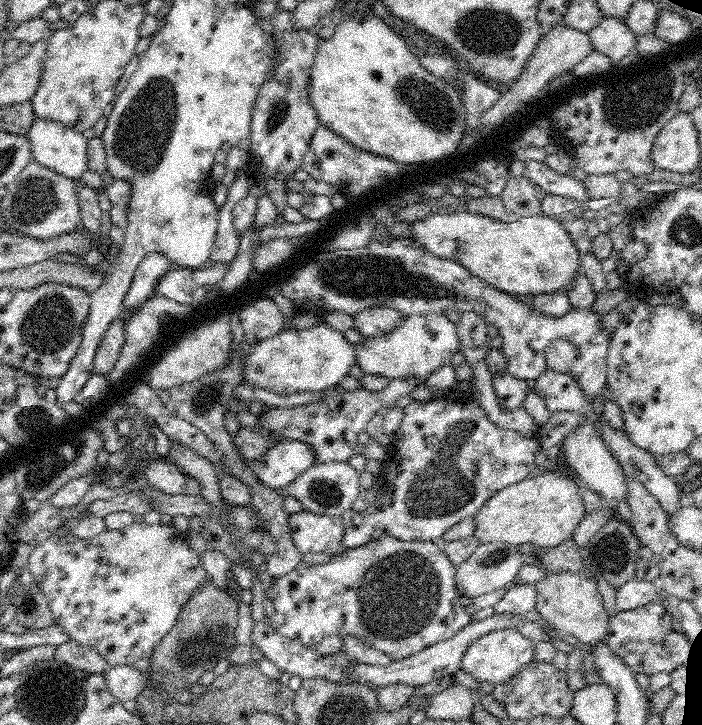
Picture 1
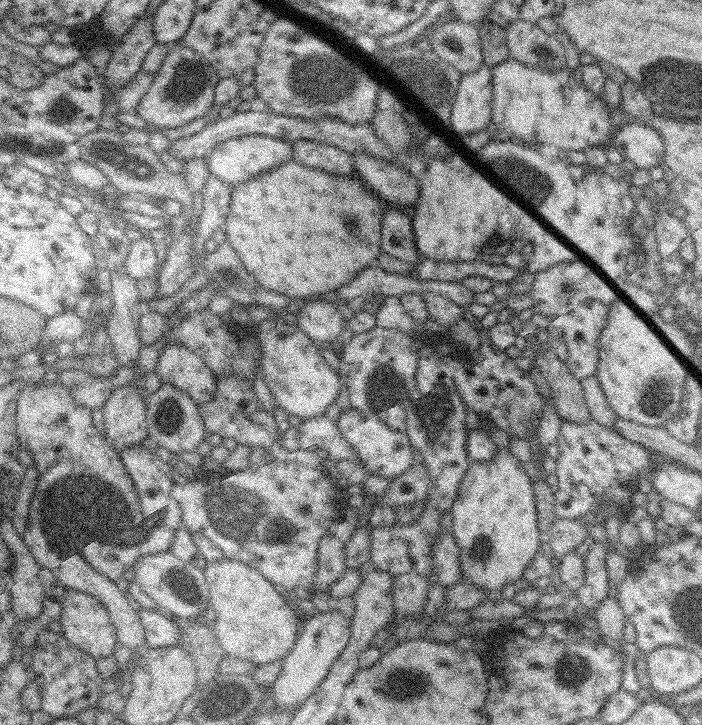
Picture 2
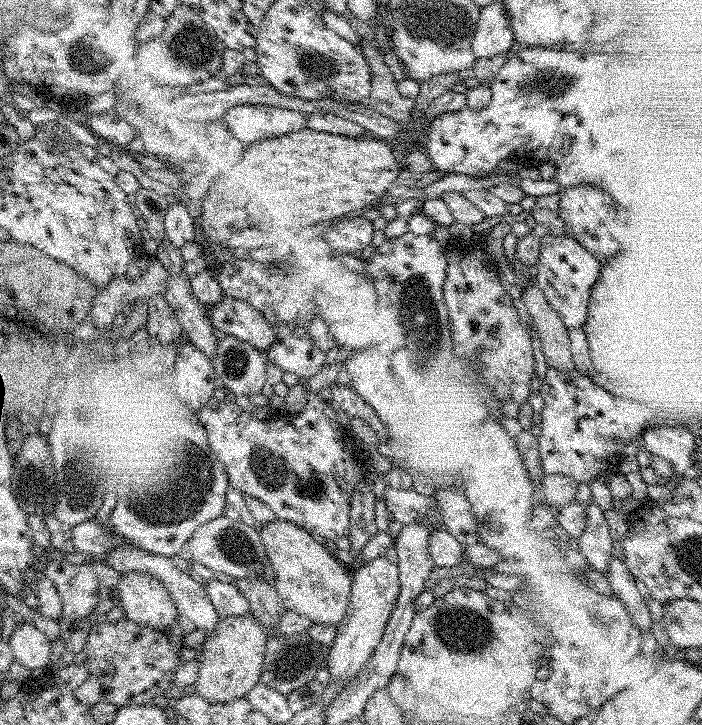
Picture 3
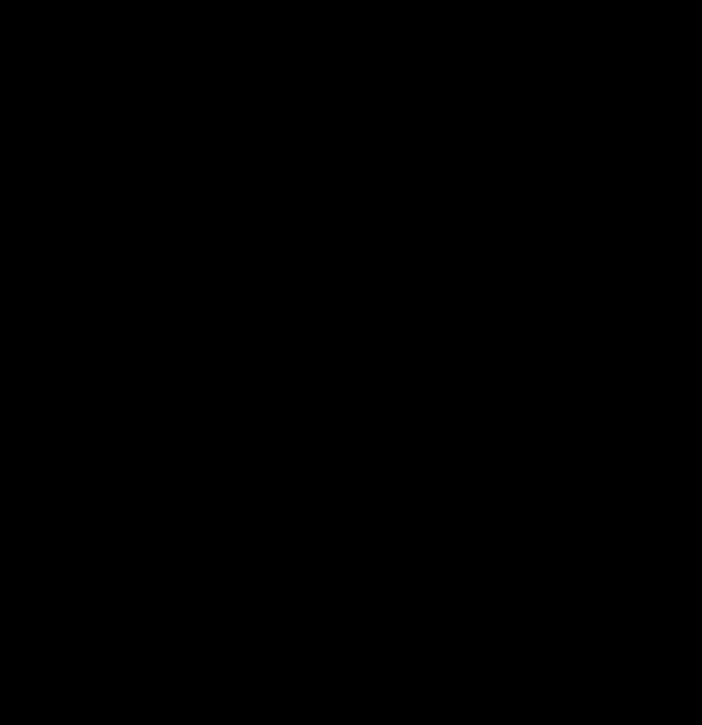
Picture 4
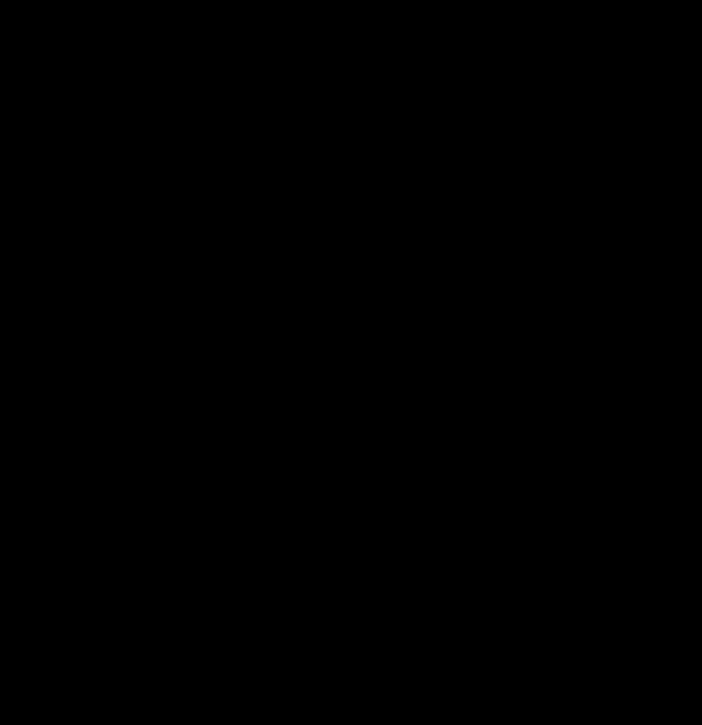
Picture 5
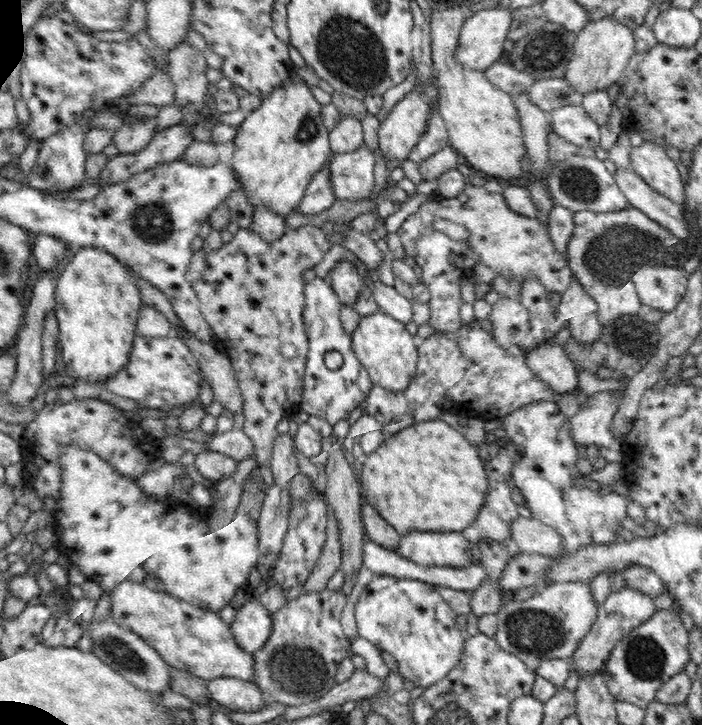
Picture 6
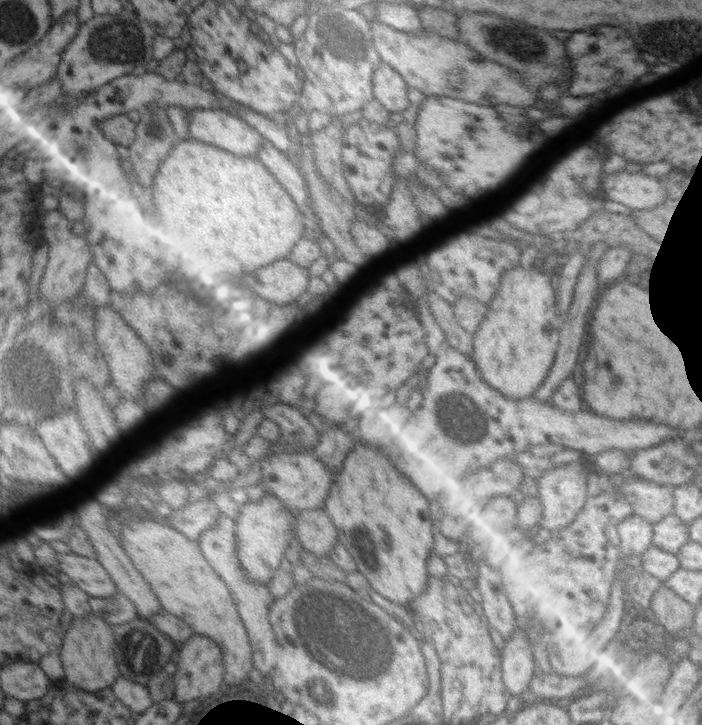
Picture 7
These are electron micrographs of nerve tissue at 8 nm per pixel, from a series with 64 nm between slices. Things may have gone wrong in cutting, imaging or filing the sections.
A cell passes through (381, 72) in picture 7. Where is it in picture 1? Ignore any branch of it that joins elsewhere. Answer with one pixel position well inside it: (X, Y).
(64, 149)

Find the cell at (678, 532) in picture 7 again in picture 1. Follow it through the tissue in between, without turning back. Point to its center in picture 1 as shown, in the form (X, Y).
(616, 38)

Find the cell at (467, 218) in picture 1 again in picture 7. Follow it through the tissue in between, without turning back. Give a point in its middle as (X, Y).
(381, 516)

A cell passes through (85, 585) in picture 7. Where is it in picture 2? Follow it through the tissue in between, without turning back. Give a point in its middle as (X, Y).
(161, 633)

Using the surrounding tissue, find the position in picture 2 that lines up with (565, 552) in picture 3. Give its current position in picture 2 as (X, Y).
(558, 602)

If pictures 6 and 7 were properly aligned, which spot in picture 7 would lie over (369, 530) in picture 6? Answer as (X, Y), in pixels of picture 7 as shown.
(290, 164)

